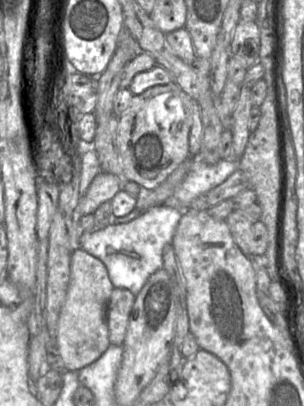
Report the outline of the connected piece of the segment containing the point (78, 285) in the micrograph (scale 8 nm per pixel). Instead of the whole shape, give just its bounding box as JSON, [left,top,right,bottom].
[57,248,114,371]

